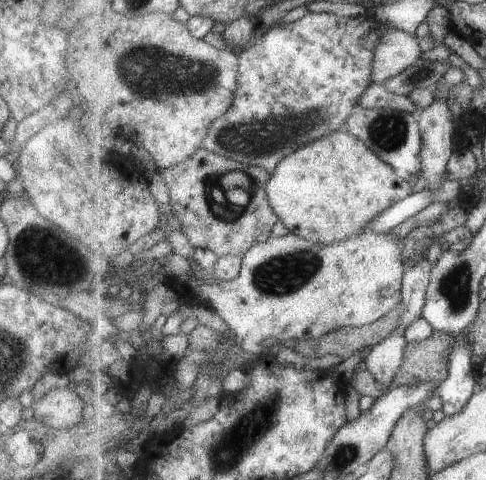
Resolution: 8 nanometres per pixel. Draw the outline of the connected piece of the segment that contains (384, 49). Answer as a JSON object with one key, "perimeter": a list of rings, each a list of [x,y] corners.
{"perimeter":[[[389,29],[389,33],[381,39],[381,45],[377,47],[377,63],[373,63],[373,79],[375,84],[383,84],[389,78],[399,75],[413,67],[413,63],[421,61],[421,54],[425,52],[421,38],[410,35],[402,30]]]}

